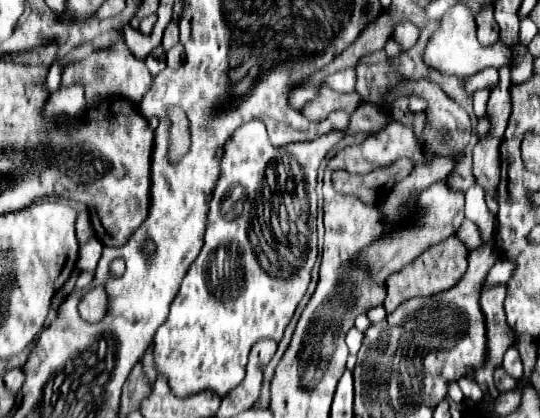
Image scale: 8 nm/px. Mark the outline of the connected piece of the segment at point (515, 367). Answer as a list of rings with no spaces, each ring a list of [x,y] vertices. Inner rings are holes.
[[[511,346],[504,354],[502,365],[505,371],[515,379],[523,375],[523,363],[517,348]]]

